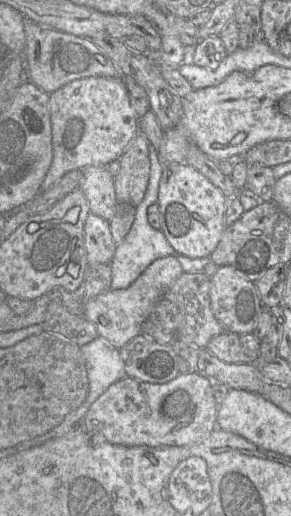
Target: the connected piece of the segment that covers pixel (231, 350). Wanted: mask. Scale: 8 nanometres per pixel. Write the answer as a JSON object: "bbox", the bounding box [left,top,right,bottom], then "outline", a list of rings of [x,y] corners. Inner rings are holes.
{"bbox":[206,332,260,363],"outline":[[[222,332],[214,336],[206,349],[220,360],[228,363],[254,363],[260,359],[259,340],[253,333],[238,334]]]}

